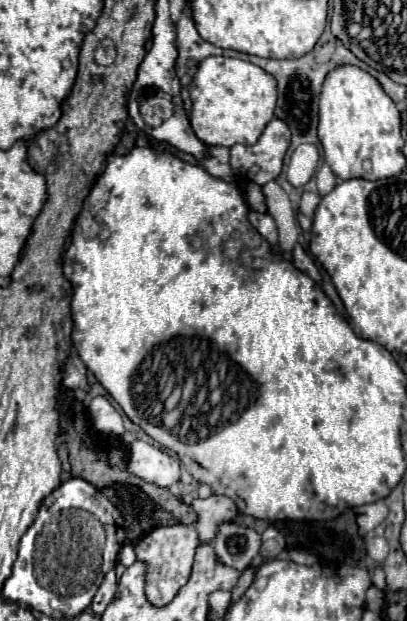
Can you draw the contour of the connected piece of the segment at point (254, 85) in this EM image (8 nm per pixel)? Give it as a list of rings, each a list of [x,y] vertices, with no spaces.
[[[208,57],[200,63],[190,83],[190,125],[196,137],[208,145],[254,145],[264,127],[274,119],[276,97],[276,79],[258,65],[234,57]]]

